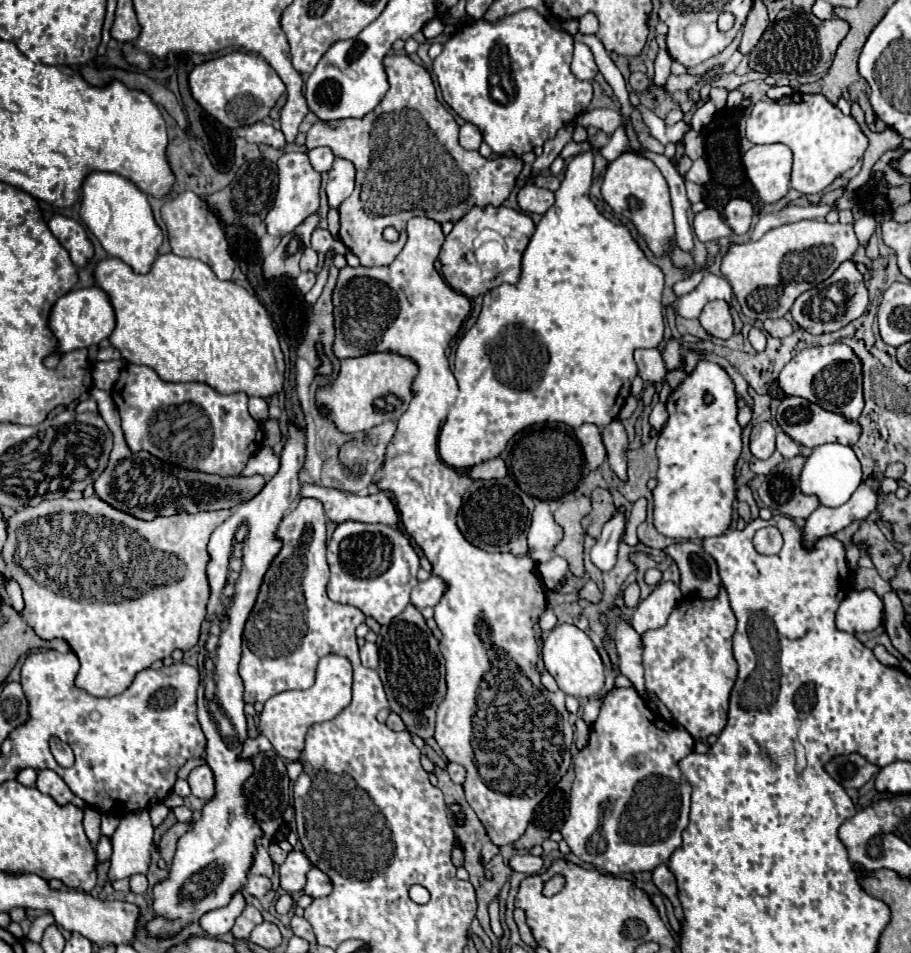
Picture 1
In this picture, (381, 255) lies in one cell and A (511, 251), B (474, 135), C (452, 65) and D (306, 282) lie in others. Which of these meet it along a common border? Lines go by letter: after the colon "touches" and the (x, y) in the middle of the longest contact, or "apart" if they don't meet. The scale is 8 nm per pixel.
A: touches (480, 205)
B: touches (463, 146)
C: touches (506, 155)
D: apart

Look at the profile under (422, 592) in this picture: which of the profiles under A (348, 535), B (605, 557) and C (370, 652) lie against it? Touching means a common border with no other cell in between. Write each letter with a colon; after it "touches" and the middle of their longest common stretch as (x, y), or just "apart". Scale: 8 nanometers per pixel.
A: touches (410, 592)
B: apart
C: apart

